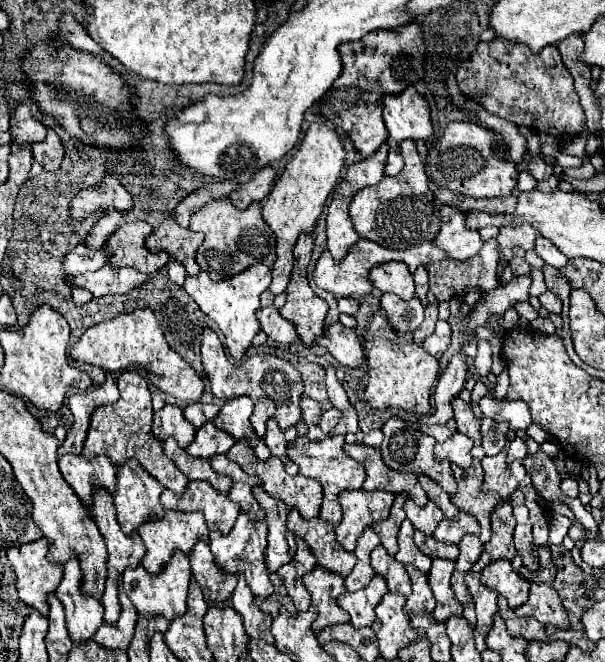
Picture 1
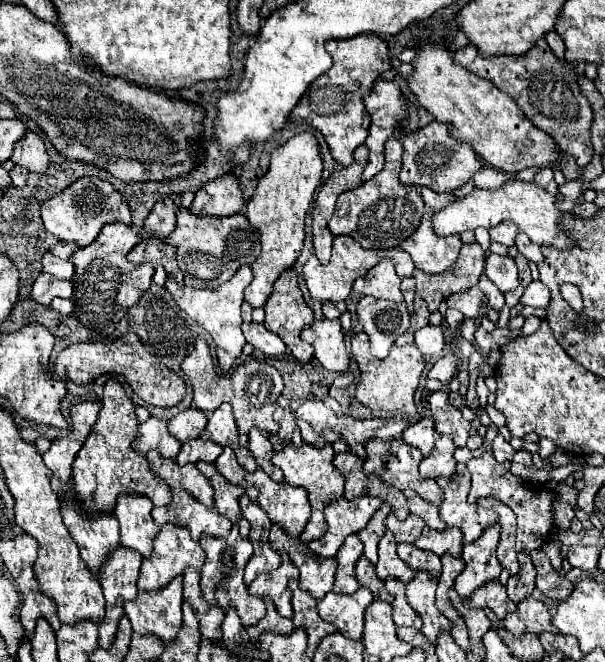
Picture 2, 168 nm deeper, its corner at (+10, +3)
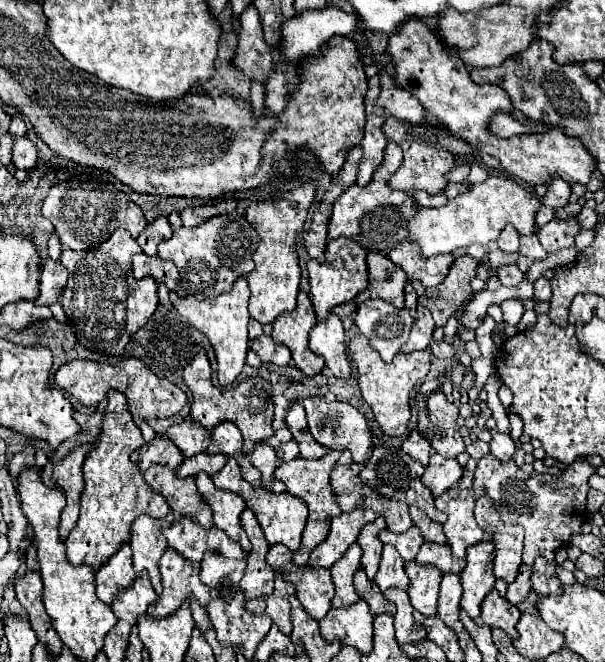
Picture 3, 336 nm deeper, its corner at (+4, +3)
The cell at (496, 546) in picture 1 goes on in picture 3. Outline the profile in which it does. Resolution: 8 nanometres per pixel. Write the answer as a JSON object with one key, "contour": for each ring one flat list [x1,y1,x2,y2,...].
{"contour":[[480,542,468,548,466,568,460,574,460,584,464,588,460,608,470,616,480,616,480,602,484,596,494,590,494,574,492,574,492,542]]}

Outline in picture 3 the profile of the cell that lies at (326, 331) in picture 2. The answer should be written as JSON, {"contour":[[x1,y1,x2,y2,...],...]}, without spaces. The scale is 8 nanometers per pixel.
{"contour":[[330,314,324,322,318,322,310,332,310,350,326,358,326,366,336,378,348,378,352,368,346,356,346,336,342,320]]}

